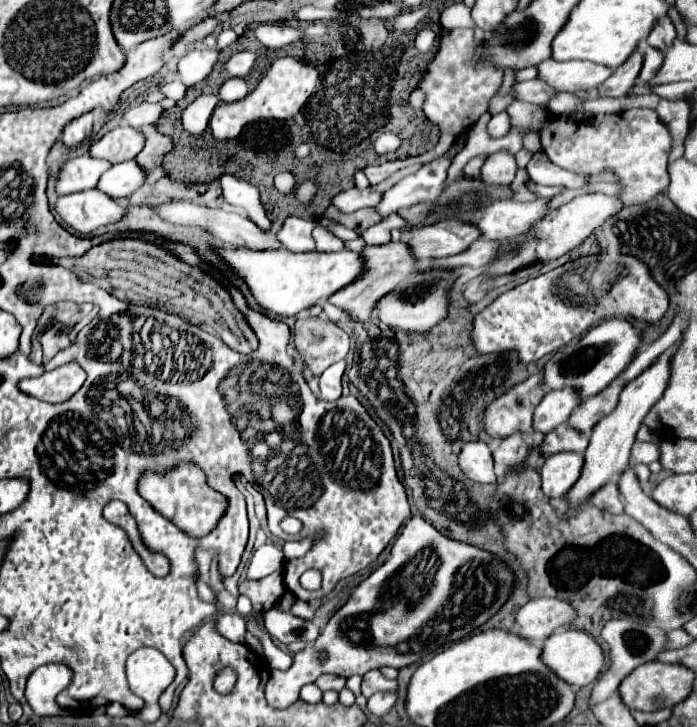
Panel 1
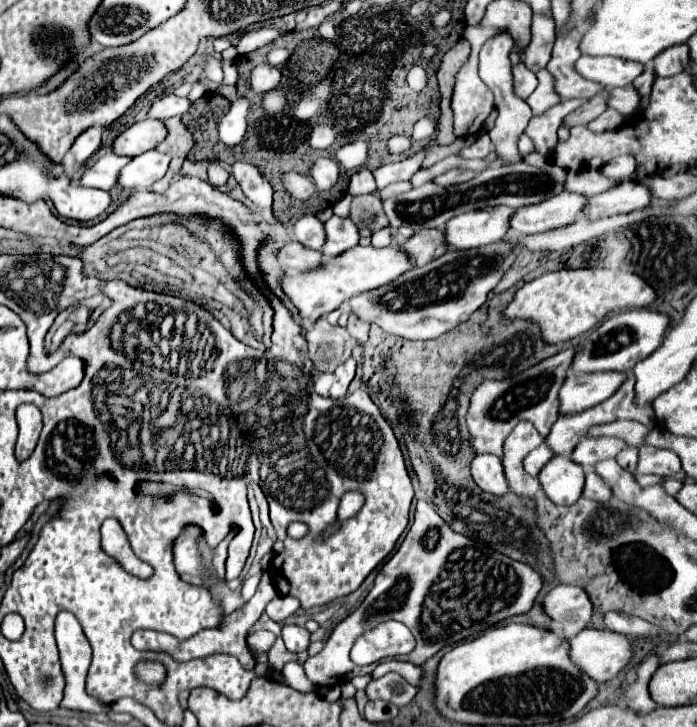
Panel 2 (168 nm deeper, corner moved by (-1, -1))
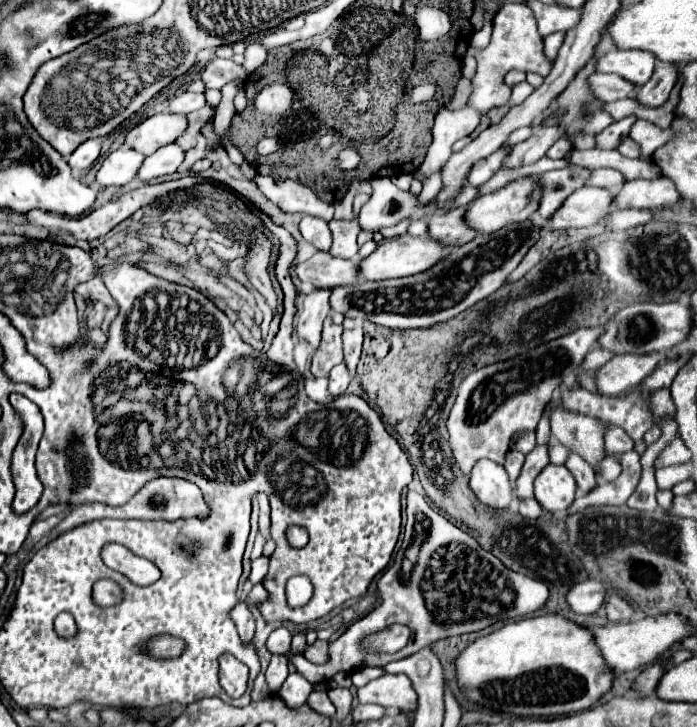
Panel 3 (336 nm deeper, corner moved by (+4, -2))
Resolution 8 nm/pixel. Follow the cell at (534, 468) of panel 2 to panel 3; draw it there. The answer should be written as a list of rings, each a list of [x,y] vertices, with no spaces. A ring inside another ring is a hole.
[[[510,450],[508,454],[506,454],[506,462],[504,462],[504,468],[506,468],[506,472],[508,472],[508,476],[510,476],[510,482],[514,484],[516,482],[516,476],[518,476],[518,472],[520,472],[520,468],[522,468],[522,464],[524,464],[524,454],[522,452],[516,452],[516,450]]]

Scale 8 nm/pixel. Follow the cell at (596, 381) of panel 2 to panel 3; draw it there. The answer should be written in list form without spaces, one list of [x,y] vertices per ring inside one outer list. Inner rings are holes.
[[[620,354],[596,372],[596,390],[600,396],[618,396],[636,386],[650,374],[666,354]]]

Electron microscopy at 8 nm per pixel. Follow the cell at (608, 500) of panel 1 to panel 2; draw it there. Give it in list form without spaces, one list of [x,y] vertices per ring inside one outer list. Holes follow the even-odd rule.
[[[589,469],[589,471],[585,473],[583,495],[585,495],[587,499],[593,499],[593,501],[609,501],[609,499],[611,499],[611,489],[607,487],[607,483],[605,483],[593,469]]]

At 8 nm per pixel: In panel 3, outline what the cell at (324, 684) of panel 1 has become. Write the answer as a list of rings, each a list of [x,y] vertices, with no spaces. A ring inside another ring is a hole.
[[[362,668],[362,670],[356,670],[356,672],[352,674],[352,684],[354,684],[356,688],[360,688],[360,686],[368,684],[370,680],[382,676],[382,674],[384,674],[382,668]]]

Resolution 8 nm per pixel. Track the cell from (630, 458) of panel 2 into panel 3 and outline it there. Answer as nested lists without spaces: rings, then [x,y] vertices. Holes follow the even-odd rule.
[[[606,456],[604,462],[602,462],[602,470],[600,470],[600,476],[598,476],[598,478],[600,478],[600,480],[608,480],[608,482],[612,482],[612,480],[618,478],[620,470],[622,470],[622,466],[620,466],[618,458]]]

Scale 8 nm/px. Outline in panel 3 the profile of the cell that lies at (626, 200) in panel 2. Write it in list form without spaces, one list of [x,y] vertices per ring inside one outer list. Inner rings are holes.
[[[662,176],[656,180],[628,180],[622,190],[614,196],[614,208],[648,208],[658,210],[674,206],[680,200],[680,194],[670,182]]]

